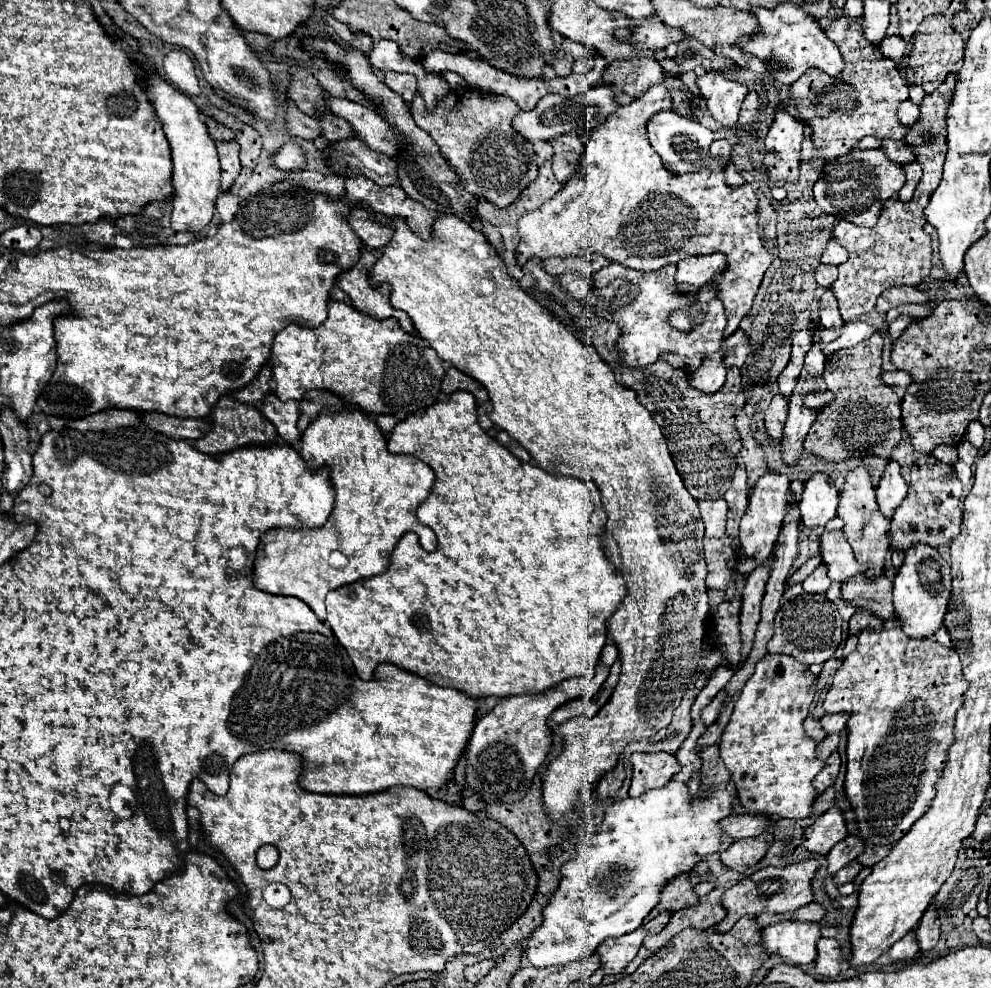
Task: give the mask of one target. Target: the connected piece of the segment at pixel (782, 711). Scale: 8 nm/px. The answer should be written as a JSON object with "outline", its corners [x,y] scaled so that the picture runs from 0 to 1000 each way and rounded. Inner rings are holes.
{"outline":[[[773,662],[741,713],[737,731],[727,745],[727,765],[739,783],[747,814],[755,822],[789,828],[811,828],[819,822],[825,802],[819,789],[831,771],[823,767],[823,753],[811,743],[809,731],[823,702],[823,684],[793,662]]]}

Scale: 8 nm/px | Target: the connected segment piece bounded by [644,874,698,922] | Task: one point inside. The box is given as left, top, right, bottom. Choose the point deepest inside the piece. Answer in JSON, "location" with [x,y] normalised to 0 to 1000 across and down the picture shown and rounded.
{"location":[684,905]}

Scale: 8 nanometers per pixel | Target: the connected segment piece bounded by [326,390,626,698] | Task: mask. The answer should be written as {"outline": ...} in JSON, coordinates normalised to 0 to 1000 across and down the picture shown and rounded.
{"outline":[[[470,395],[458,397],[450,407],[436,409],[426,421],[412,421],[410,425],[402,427],[398,435],[394,437],[392,451],[394,451],[394,457],[398,460],[416,460],[428,466],[440,480],[440,488],[434,502],[428,506],[428,510],[422,512],[422,528],[440,538],[442,555],[438,559],[430,559],[426,557],[422,549],[422,540],[410,538],[402,547],[394,563],[394,573],[387,581],[365,585],[363,589],[349,591],[341,597],[331,599],[329,630],[333,632],[337,644],[355,666],[361,684],[365,688],[377,688],[379,674],[385,670],[396,670],[442,694],[462,696],[476,706],[486,706],[486,704],[511,706],[515,702],[537,702],[537,700],[543,702],[555,694],[561,694],[563,690],[575,684],[597,686],[601,672],[605,668],[605,660],[612,650],[612,628],[624,615],[624,607],[628,607],[628,601],[632,601],[628,583],[620,581],[605,553],[605,540],[607,540],[607,534],[612,532],[612,518],[605,510],[603,494],[597,488],[591,488],[585,484],[555,480],[553,476],[545,474],[541,468],[523,466],[513,453],[509,453],[503,445],[498,445],[484,433],[482,421],[480,421],[480,403]]]}

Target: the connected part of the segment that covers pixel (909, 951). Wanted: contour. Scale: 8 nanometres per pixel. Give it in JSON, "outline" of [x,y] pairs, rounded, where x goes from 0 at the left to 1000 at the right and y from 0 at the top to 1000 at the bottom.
{"outline":[[[918,943],[896,962],[896,968],[902,974],[912,974],[912,972],[920,972],[924,968],[924,964],[926,964],[926,955],[922,955],[922,947]]]}

